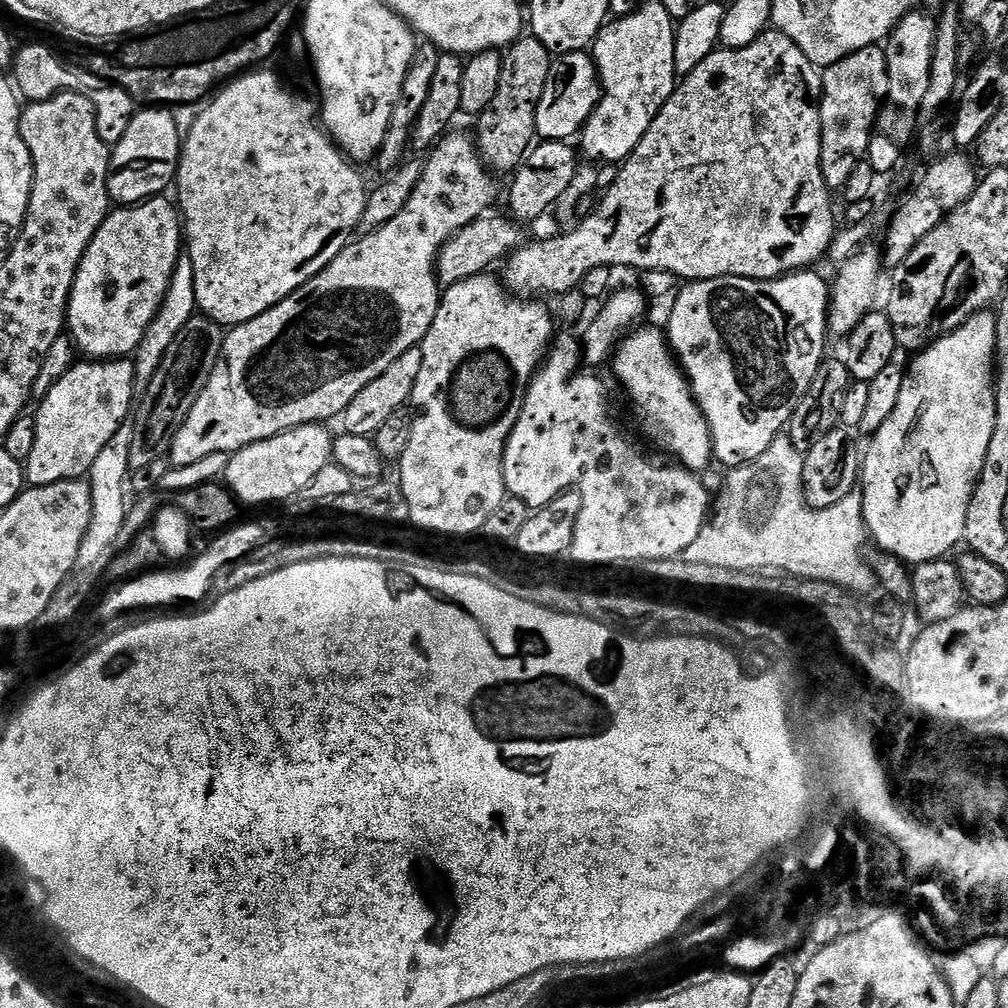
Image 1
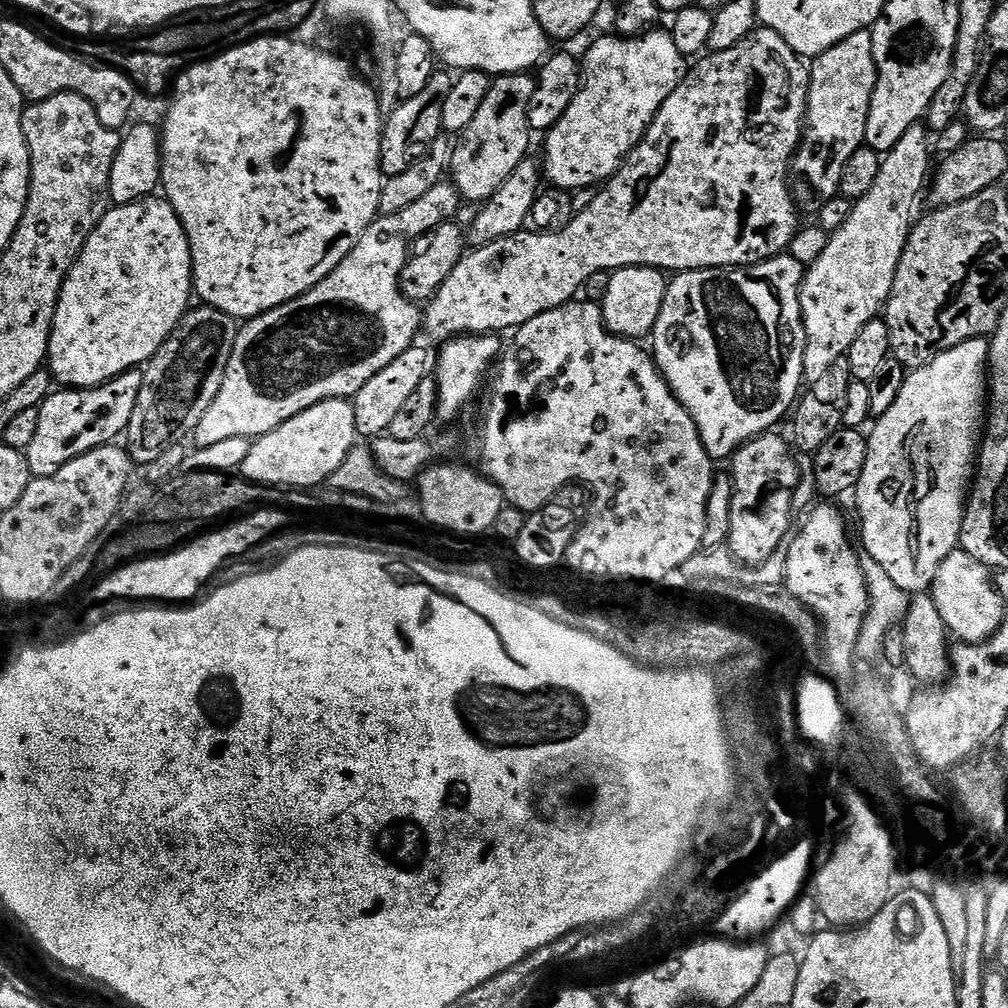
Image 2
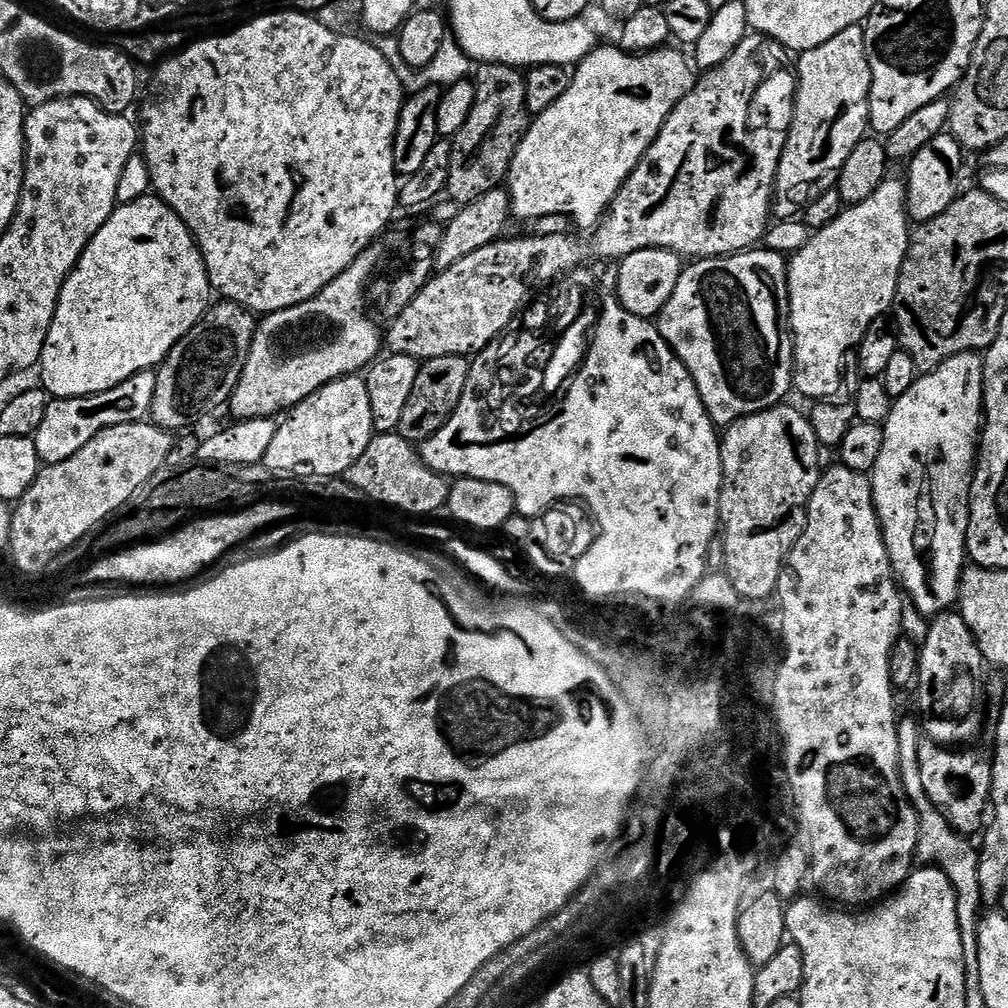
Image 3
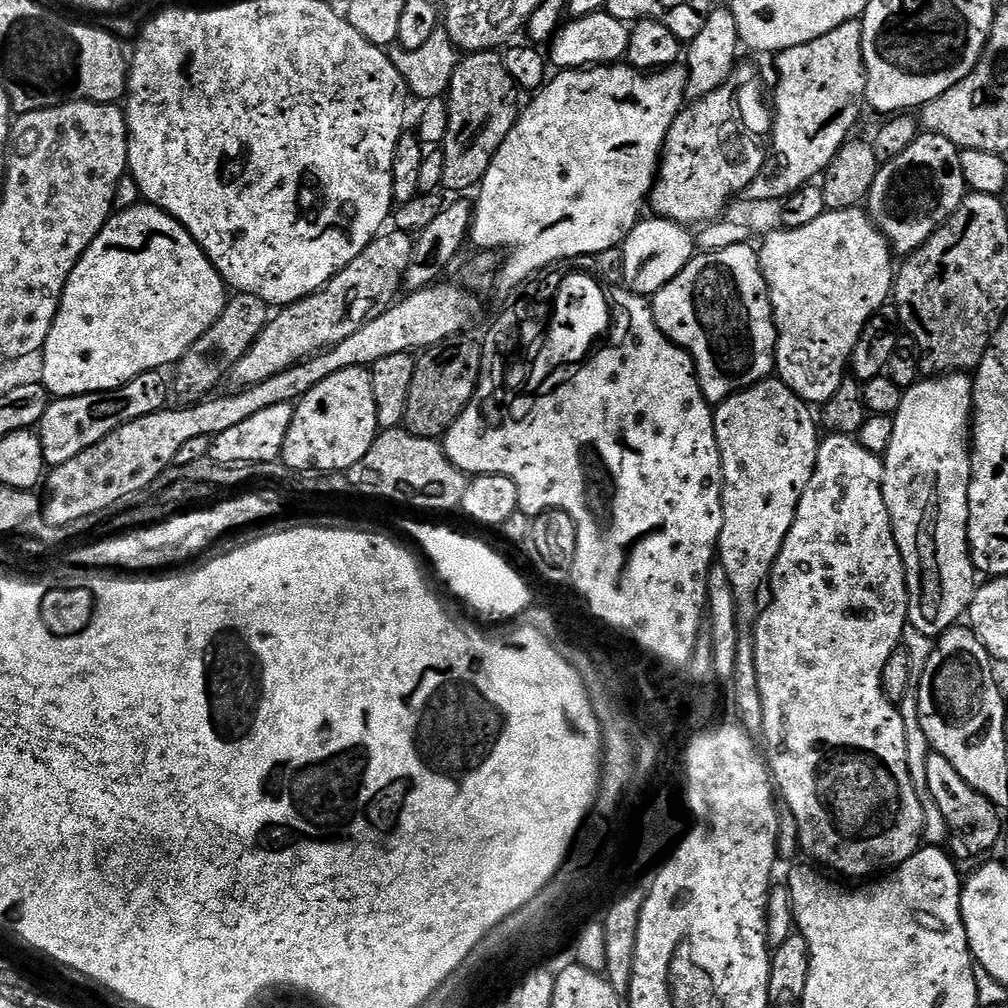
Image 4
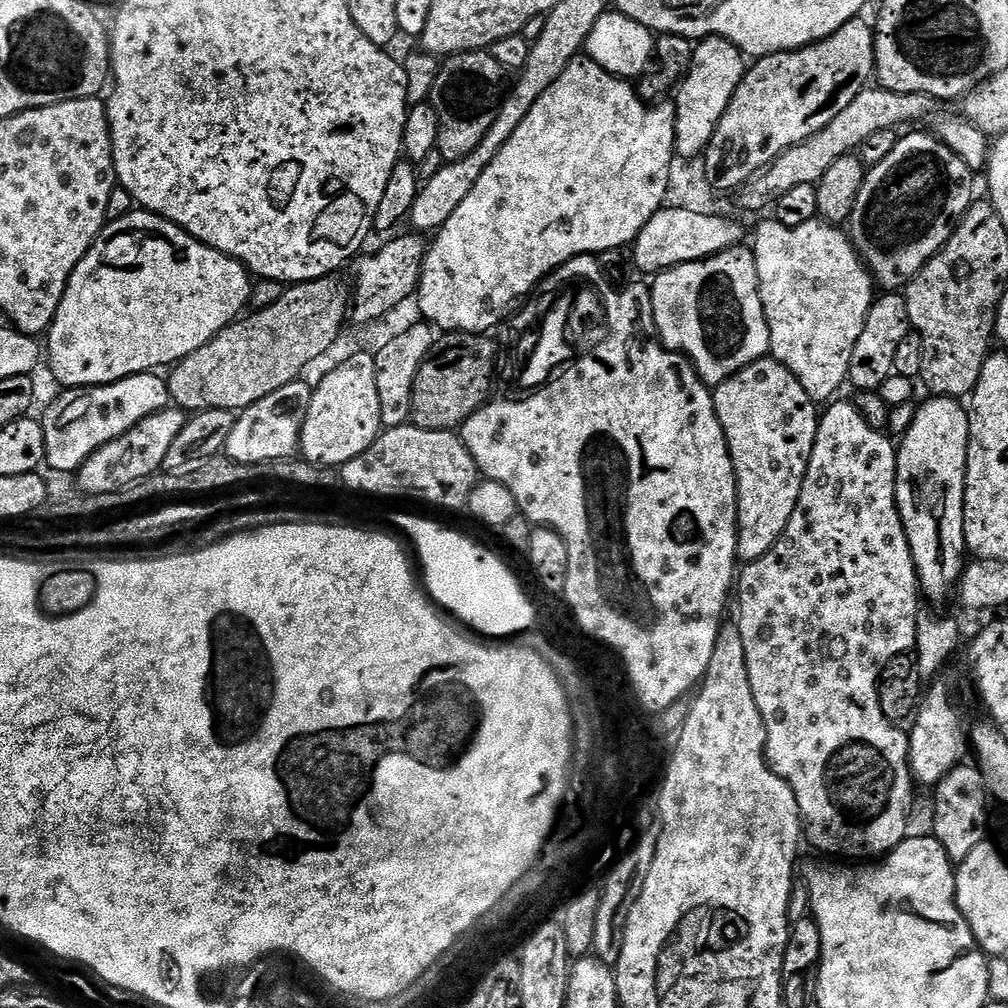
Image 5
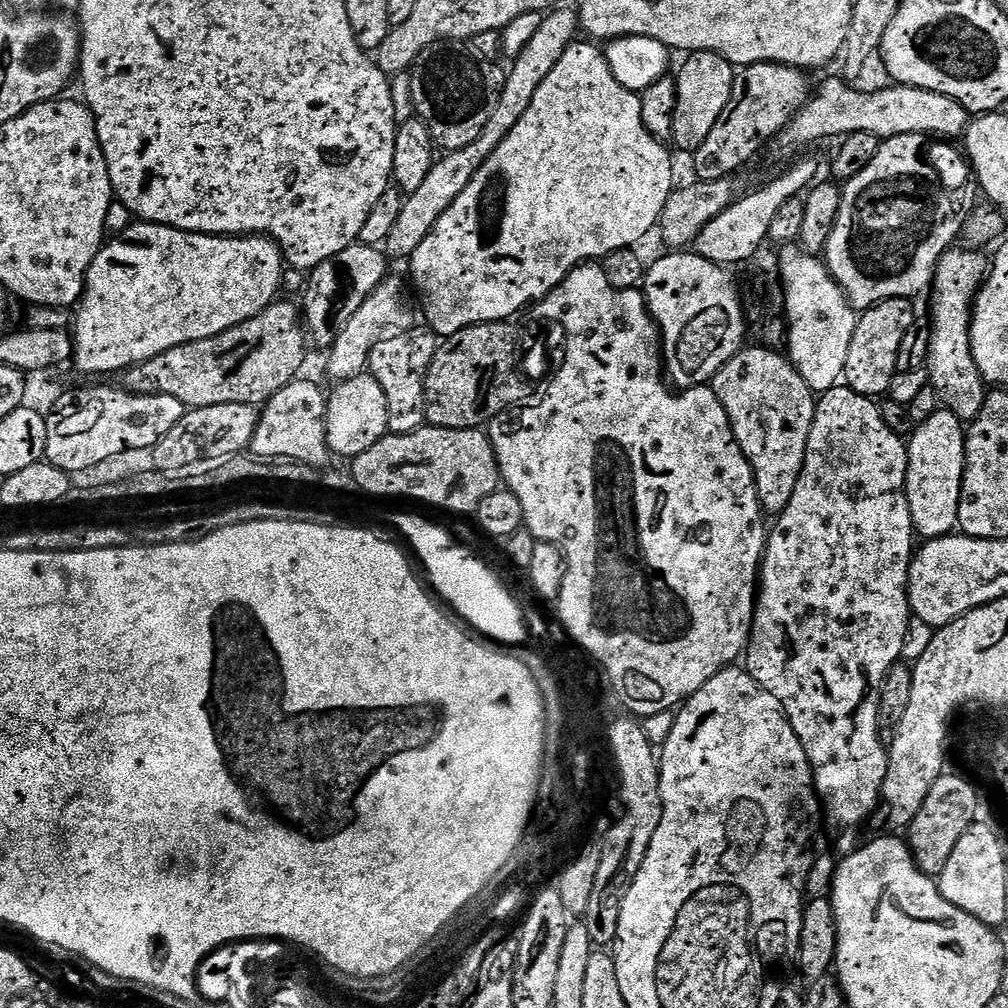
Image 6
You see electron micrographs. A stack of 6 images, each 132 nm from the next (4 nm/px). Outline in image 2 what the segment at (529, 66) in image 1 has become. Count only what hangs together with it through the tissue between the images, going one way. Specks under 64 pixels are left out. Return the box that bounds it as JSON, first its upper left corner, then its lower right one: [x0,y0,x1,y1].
[450,74,537,206]

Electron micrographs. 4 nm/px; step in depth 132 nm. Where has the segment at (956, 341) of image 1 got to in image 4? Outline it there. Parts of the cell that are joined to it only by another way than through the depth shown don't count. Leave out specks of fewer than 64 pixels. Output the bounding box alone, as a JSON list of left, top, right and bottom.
[882,374,978,638]

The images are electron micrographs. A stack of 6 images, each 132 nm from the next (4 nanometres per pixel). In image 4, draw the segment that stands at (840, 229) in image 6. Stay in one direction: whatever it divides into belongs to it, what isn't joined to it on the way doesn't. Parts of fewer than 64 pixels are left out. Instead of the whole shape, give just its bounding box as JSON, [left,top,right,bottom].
[866,132,966,258]

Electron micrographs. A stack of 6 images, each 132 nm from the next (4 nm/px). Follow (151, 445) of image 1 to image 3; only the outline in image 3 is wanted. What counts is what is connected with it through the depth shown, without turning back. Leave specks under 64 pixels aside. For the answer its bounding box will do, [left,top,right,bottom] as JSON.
[149,302,258,432]

